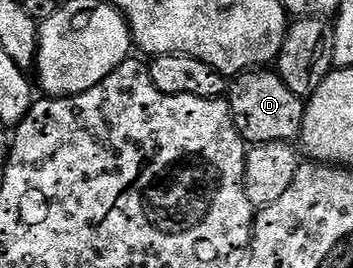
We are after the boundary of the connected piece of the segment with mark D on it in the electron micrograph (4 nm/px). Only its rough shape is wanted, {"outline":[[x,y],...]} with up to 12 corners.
{"outline":[[279,72],[231,78],[226,100],[249,146],[303,134],[305,98]]}

